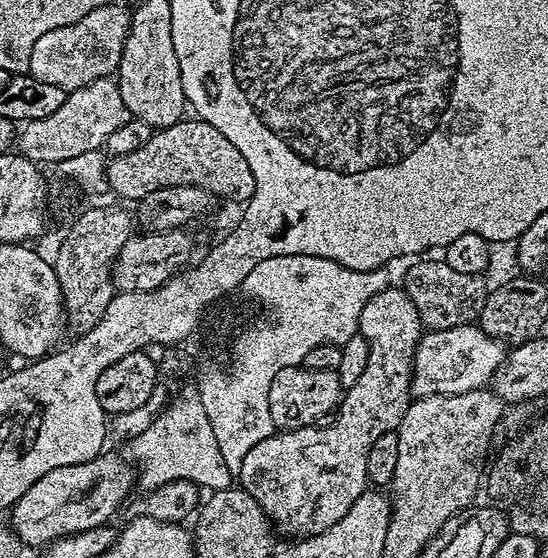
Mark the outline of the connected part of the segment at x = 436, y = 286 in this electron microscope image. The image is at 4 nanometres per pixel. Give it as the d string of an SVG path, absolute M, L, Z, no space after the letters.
M418 259L411 265L405 276L403 289L414 302L418 315L426 329L444 330L472 325L478 321L481 309L483 309L490 287L480 274L459 272L446 262L446 259L425 260Z

